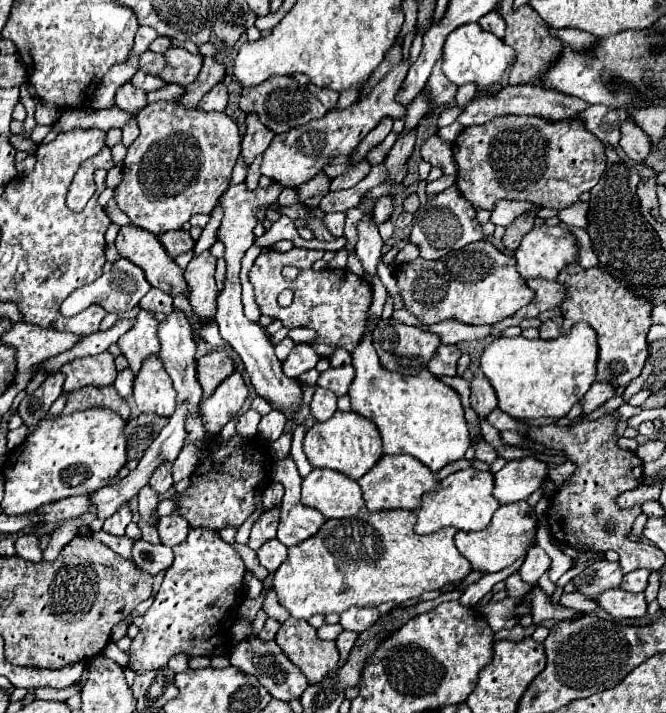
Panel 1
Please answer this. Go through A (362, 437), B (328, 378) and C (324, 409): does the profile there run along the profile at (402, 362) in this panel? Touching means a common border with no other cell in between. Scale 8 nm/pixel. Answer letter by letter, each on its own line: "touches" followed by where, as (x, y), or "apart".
A: apart
B: apart
C: apart

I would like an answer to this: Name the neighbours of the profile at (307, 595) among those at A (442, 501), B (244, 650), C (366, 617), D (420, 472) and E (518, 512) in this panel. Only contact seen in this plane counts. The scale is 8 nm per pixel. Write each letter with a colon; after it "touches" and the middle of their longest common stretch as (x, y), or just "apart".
A: touches (430, 533)
B: apart
C: touches (358, 606)
D: touches (390, 509)
E: touches (460, 552)

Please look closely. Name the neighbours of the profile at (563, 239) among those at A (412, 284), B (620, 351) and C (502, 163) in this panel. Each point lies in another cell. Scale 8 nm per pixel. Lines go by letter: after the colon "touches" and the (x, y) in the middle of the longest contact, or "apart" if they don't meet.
A: touches (517, 270)
B: touches (562, 269)
C: apart

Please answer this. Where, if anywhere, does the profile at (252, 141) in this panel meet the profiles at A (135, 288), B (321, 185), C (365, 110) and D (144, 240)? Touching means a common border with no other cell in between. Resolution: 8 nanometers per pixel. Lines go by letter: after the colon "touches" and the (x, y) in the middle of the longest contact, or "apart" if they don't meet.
A: apart
B: apart
C: touches (269, 144)
D: apart

